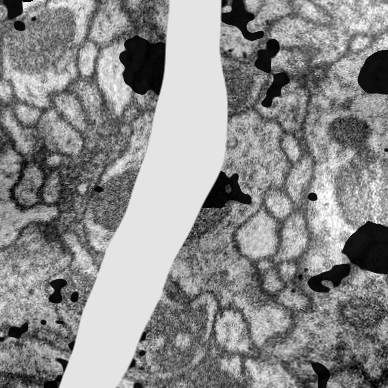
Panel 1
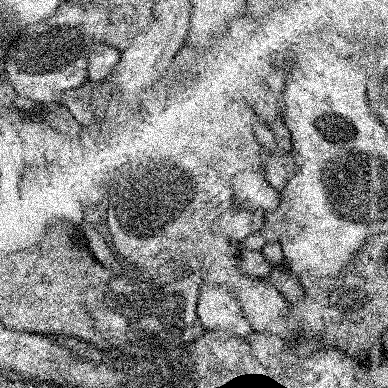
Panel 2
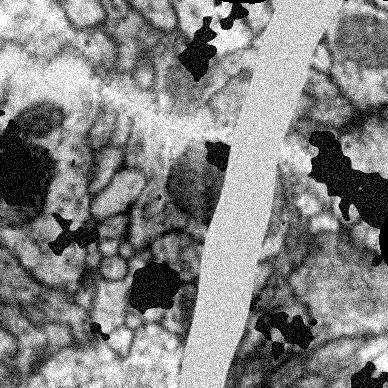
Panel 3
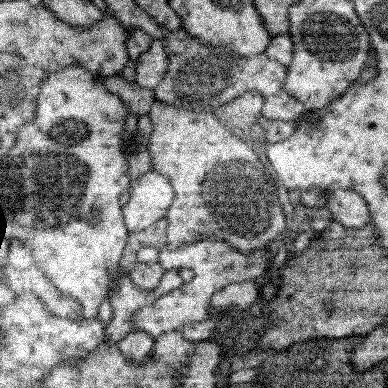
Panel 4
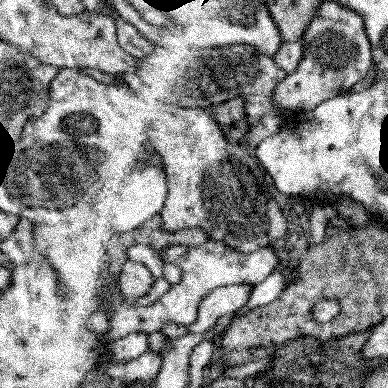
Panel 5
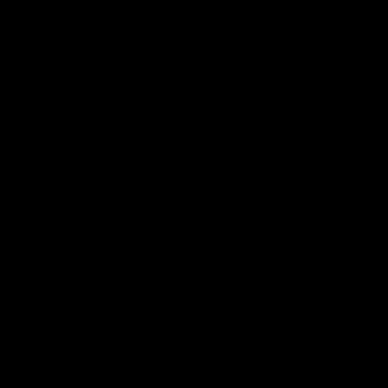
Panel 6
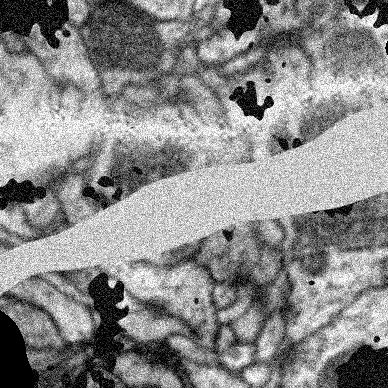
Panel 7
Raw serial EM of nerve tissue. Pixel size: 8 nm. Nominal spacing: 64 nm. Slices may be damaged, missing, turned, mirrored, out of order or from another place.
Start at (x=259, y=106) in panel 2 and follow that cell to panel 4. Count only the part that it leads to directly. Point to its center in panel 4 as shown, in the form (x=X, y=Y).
(x=137, y=101)

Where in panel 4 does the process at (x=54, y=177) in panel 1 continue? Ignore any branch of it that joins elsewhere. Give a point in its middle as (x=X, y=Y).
(x=314, y=197)

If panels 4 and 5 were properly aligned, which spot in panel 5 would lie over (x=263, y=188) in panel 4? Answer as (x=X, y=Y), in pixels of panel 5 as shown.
(x=257, y=190)

